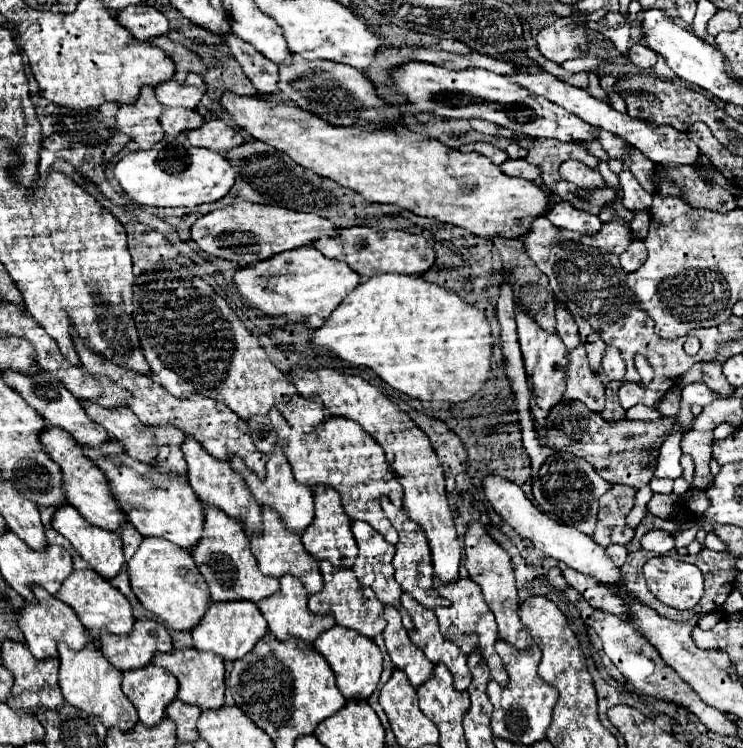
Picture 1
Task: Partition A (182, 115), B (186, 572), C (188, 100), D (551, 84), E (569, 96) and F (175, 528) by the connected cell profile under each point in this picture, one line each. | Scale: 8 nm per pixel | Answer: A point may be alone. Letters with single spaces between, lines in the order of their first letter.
A
B
C
D E
F

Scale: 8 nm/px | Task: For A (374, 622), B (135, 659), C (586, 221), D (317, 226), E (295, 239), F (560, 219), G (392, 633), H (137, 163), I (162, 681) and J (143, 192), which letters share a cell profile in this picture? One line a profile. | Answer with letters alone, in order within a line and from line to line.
A
B
C F
D E
G
H J
I

